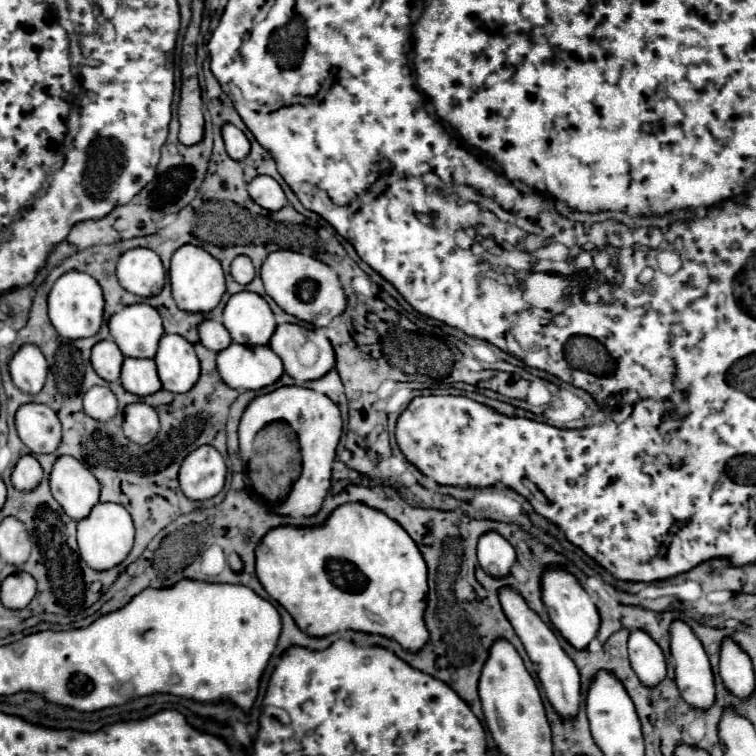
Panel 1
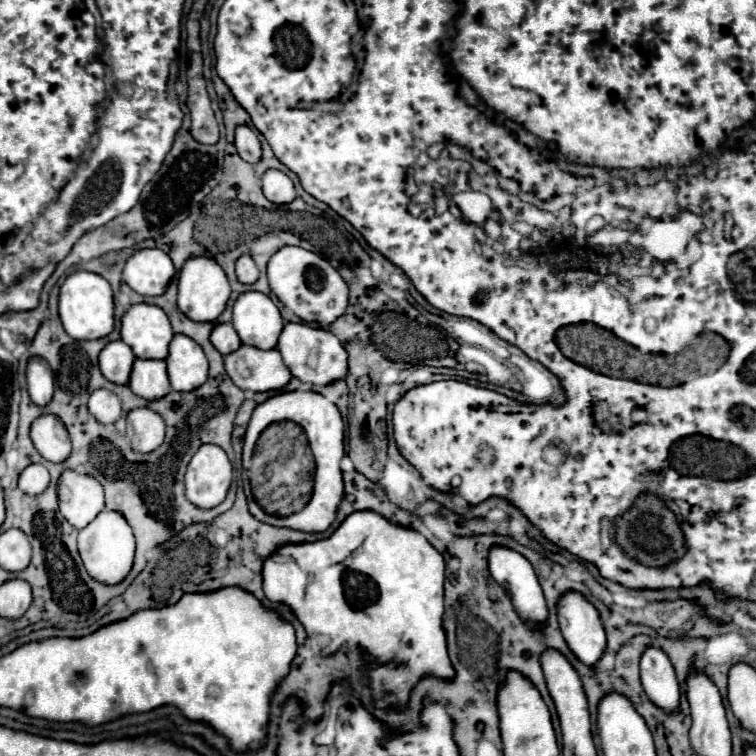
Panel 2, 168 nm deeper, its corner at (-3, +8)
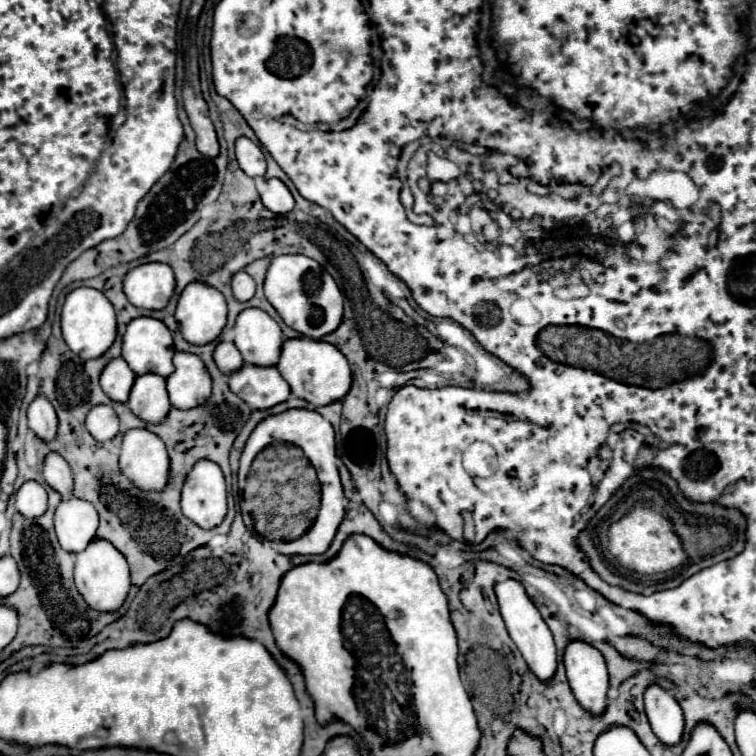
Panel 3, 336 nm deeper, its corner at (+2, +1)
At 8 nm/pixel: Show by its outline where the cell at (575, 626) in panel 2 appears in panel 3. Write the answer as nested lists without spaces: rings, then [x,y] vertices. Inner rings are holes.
[[[573,641],[565,651],[565,669],[579,705],[591,715],[601,715],[607,707],[609,689],[609,675],[603,655],[589,643]]]

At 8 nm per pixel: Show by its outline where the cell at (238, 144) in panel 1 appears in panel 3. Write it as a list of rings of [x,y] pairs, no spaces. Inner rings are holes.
[[[239,137],[237,143],[235,143],[235,155],[237,155],[239,167],[241,167],[249,177],[265,175],[265,171],[267,171],[265,155],[263,155],[263,151],[259,149],[259,145],[255,145],[251,139]]]

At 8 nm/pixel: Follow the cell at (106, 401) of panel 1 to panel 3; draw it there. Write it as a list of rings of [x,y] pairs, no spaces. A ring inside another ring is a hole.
[[[97,405],[89,411],[85,427],[97,441],[111,441],[119,433],[119,419],[111,407]]]

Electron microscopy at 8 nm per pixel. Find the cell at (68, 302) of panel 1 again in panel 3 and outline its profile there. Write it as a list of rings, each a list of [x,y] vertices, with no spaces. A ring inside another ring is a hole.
[[[89,287],[73,289],[67,295],[61,311],[61,329],[63,329],[63,339],[67,347],[75,355],[79,355],[81,359],[97,359],[113,345],[117,337],[117,321],[115,321],[113,305],[97,289],[89,289]]]

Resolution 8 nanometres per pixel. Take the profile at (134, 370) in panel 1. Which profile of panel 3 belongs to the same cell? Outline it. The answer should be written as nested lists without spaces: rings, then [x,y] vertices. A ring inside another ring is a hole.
[[[153,373],[139,375],[135,379],[127,405],[133,415],[145,419],[145,423],[161,423],[171,409],[165,379]]]

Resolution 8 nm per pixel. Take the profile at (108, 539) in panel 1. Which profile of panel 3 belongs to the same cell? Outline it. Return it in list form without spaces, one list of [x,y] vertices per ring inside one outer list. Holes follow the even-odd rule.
[[[93,539],[85,551],[75,555],[75,585],[89,607],[101,613],[117,611],[129,593],[129,567],[125,557],[103,539]]]

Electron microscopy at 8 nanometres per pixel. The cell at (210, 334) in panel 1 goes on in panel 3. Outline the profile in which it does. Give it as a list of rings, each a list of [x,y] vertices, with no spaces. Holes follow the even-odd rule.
[[[227,341],[219,343],[213,357],[215,357],[215,363],[223,375],[231,375],[243,367],[243,357],[233,343],[227,343]]]

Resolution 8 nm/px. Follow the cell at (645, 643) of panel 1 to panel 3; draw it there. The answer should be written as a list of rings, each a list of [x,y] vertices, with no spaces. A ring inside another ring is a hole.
[[[651,685],[645,691],[645,711],[653,733],[665,745],[677,745],[683,735],[683,711],[679,703],[659,685]]]

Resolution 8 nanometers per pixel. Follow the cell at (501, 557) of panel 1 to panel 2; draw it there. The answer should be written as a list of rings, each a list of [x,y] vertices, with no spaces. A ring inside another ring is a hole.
[[[492,546],[490,548],[490,556],[488,556],[488,568],[490,568],[492,578],[508,592],[508,596],[514,602],[514,608],[528,622],[528,626],[534,626],[534,628],[542,626],[546,622],[548,610],[546,610],[544,594],[542,594],[542,588],[538,584],[538,578],[534,574],[532,564],[516,550],[510,550],[506,546]]]

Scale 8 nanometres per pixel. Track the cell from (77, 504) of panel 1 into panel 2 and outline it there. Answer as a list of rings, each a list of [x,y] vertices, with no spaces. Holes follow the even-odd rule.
[[[66,470],[58,480],[58,502],[62,516],[72,526],[84,528],[104,510],[104,490],[94,476]]]

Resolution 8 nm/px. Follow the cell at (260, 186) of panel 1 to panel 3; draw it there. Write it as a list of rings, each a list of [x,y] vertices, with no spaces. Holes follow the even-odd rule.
[[[267,179],[265,191],[261,193],[261,201],[275,215],[285,215],[295,209],[295,199],[293,199],[291,191],[279,179]]]

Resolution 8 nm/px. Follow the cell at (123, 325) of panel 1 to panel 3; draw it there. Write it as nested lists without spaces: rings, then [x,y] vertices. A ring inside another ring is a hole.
[[[139,317],[127,325],[127,331],[123,335],[123,359],[129,363],[135,375],[155,373],[161,377],[169,377],[173,373],[173,363],[171,363],[173,355],[175,355],[175,347],[173,347],[171,331],[159,319]]]

